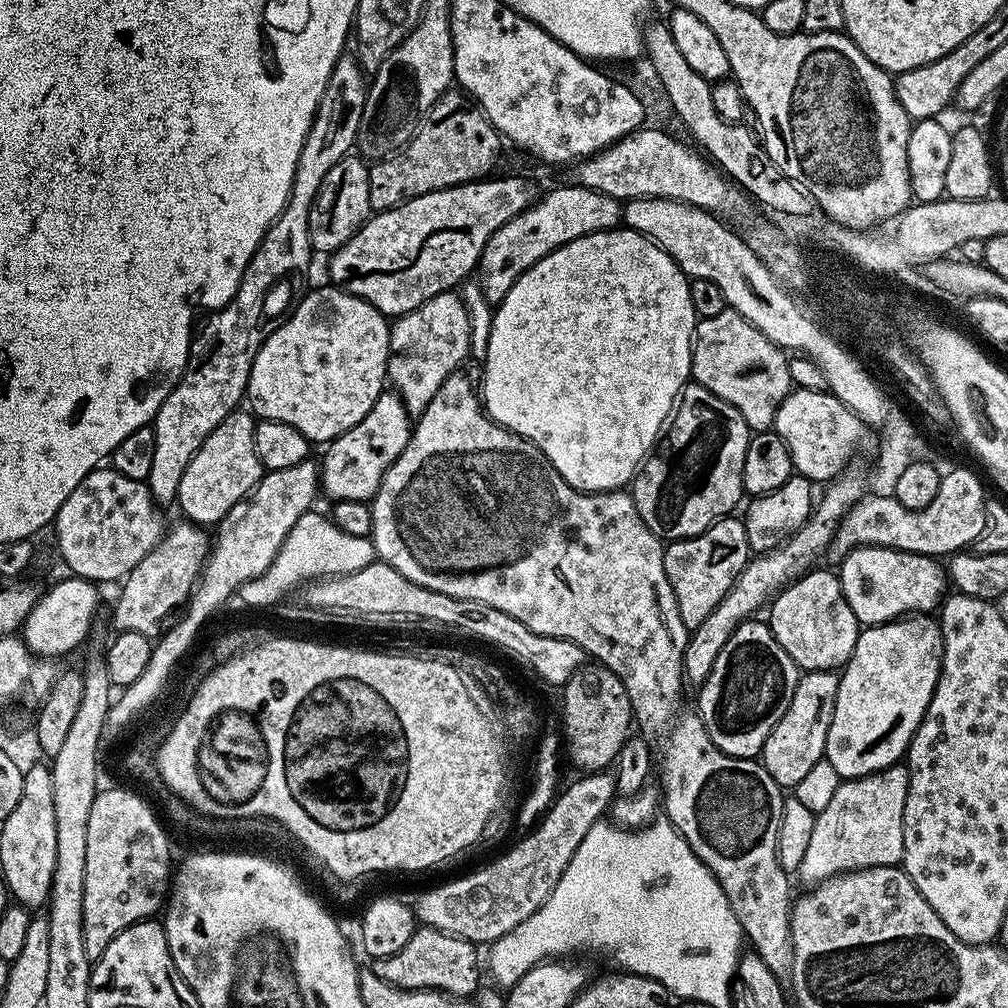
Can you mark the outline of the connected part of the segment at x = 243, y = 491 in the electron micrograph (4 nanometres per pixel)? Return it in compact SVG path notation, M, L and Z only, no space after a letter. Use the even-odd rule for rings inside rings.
M237 410L231 412L219 426L212 431L210 438L202 442L202 446L194 454L194 458L186 466L186 474L182 474L182 482L178 486L178 508L185 512L187 519L197 526L219 525L220 521L228 515L228 511L235 504L241 503L251 493L252 489L260 483L260 477L264 475L266 469L260 463L260 458L256 453L254 436L256 434L257 421L253 413L248 410Z

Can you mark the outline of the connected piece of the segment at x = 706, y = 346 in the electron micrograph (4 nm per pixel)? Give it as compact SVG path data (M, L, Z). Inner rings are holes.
M727 310L697 323L692 345L691 379L710 390L710 394L718 394L722 402L730 402L730 406L742 414L749 429L759 434L775 425L781 402L793 391L788 356L785 349L754 327L742 314Z

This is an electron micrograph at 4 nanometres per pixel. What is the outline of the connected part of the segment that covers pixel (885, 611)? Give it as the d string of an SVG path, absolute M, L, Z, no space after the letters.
M856 546L853 552L844 556L844 561L838 567L842 594L854 610L854 618L862 626L874 624L891 624L907 617L909 614L932 614L939 609L945 595L946 572L943 567L931 556L914 554L913 552L900 552L897 548L878 548L875 546Z

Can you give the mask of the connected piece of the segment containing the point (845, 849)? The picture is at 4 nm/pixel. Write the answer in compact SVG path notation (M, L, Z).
M896 768L841 781L833 799L815 820L798 868L801 880L815 886L833 876L864 868L897 867L904 858L904 814L909 776Z

